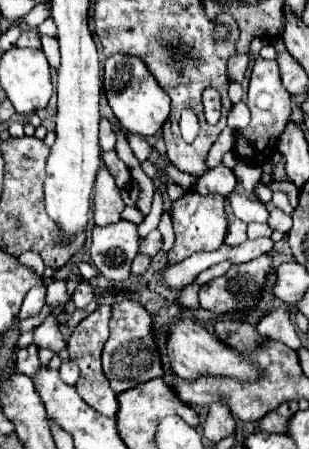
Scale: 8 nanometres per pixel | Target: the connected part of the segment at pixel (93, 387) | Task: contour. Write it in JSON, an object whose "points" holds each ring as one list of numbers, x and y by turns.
{"points":[[99,305,89,317,85,317,73,331,69,343,67,343,67,351,71,361,75,361,81,369,81,377,75,383,77,393,81,395,81,399,91,405,95,411,99,411,105,417,115,417,117,409,119,409,119,401,117,395,113,393,113,389,109,387,109,381,101,369,101,351,105,341,109,339,109,317,111,317,111,307,109,305]]}

